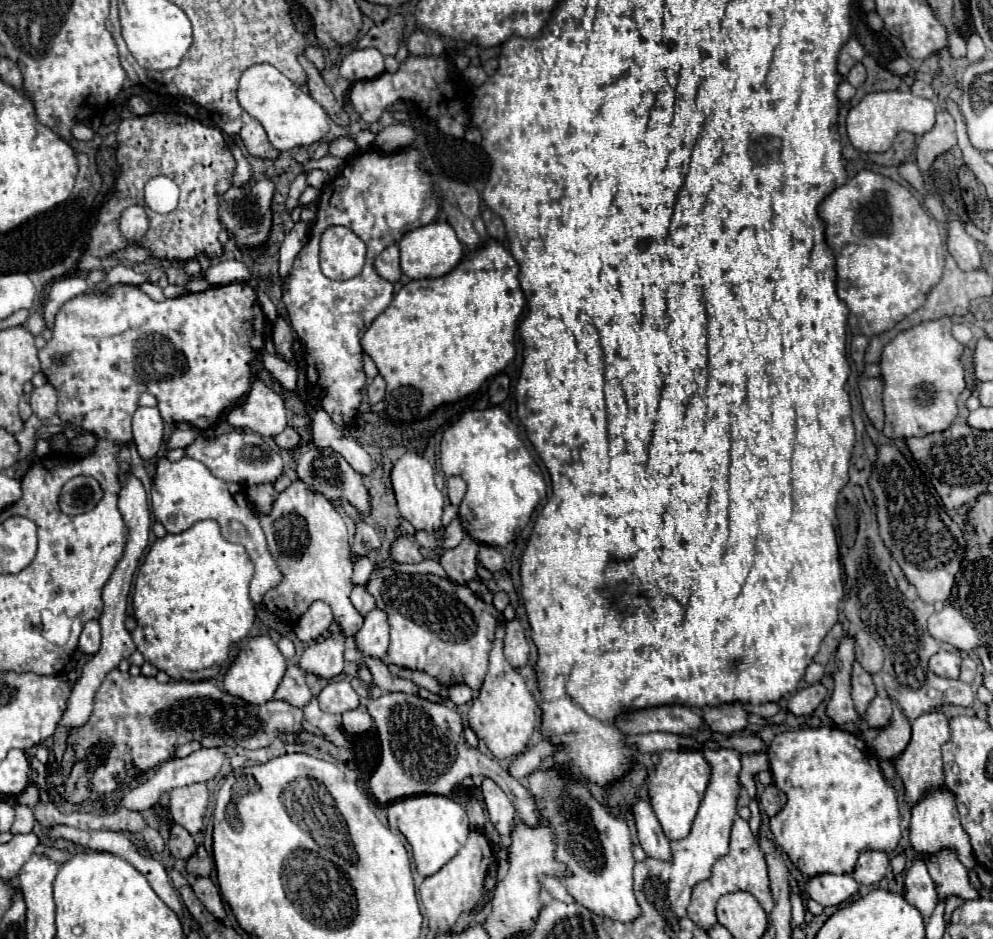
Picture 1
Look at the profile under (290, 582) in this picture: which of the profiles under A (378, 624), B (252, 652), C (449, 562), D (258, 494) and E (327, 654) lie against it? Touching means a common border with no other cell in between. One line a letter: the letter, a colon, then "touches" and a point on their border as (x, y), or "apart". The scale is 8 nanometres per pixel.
A: touches (361, 626)
B: apart
C: apart
D: touches (271, 506)
E: touches (340, 628)

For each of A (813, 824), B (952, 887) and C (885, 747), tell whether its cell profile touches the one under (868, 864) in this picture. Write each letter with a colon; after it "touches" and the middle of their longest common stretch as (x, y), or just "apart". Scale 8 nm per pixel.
A: touches (867, 850)
B: apart
C: apart

